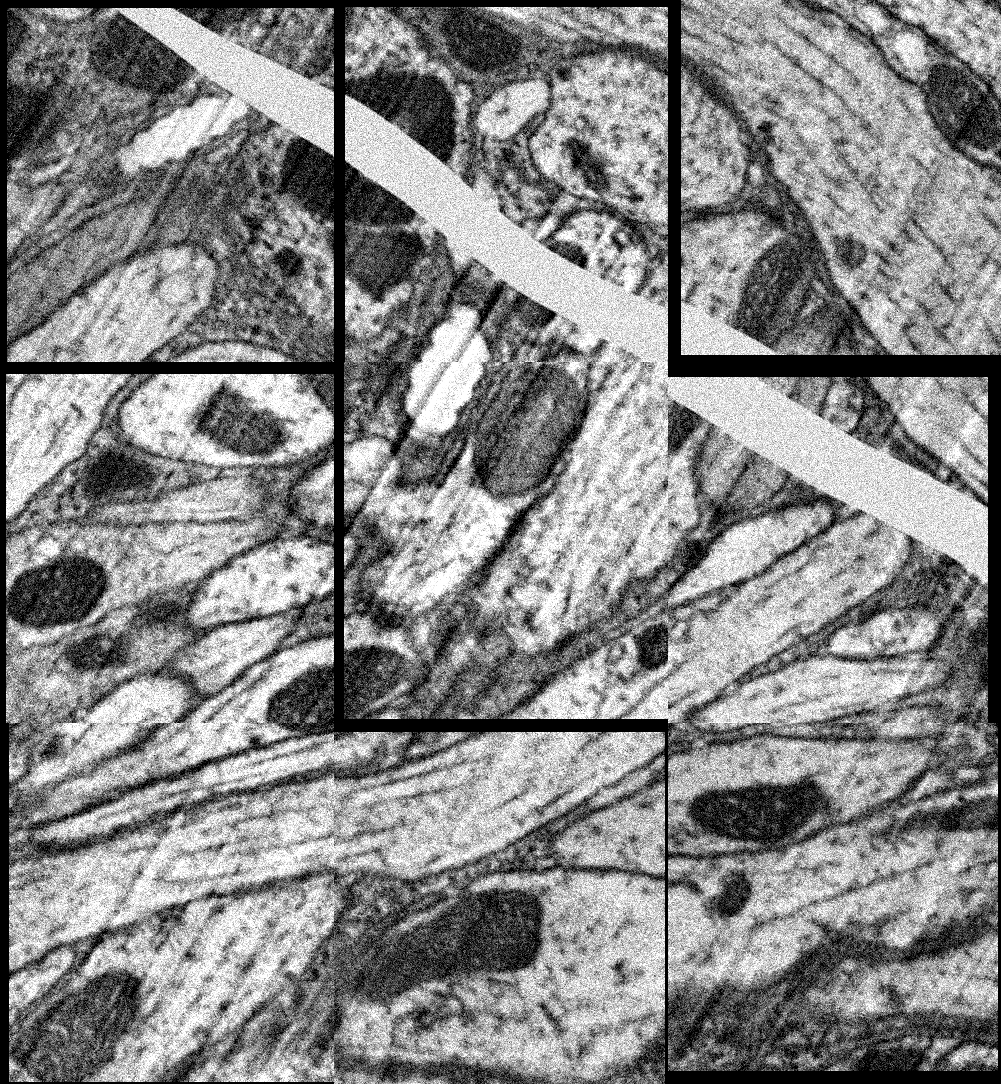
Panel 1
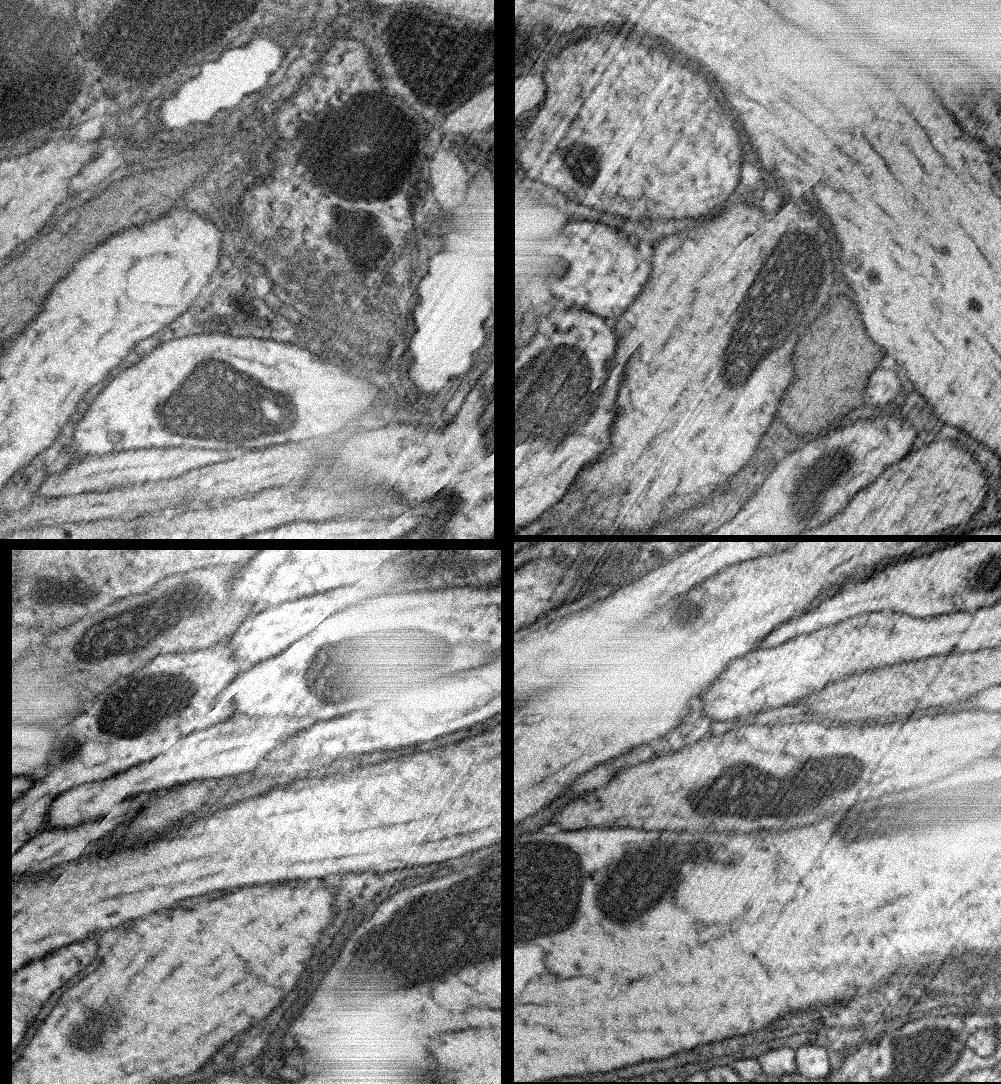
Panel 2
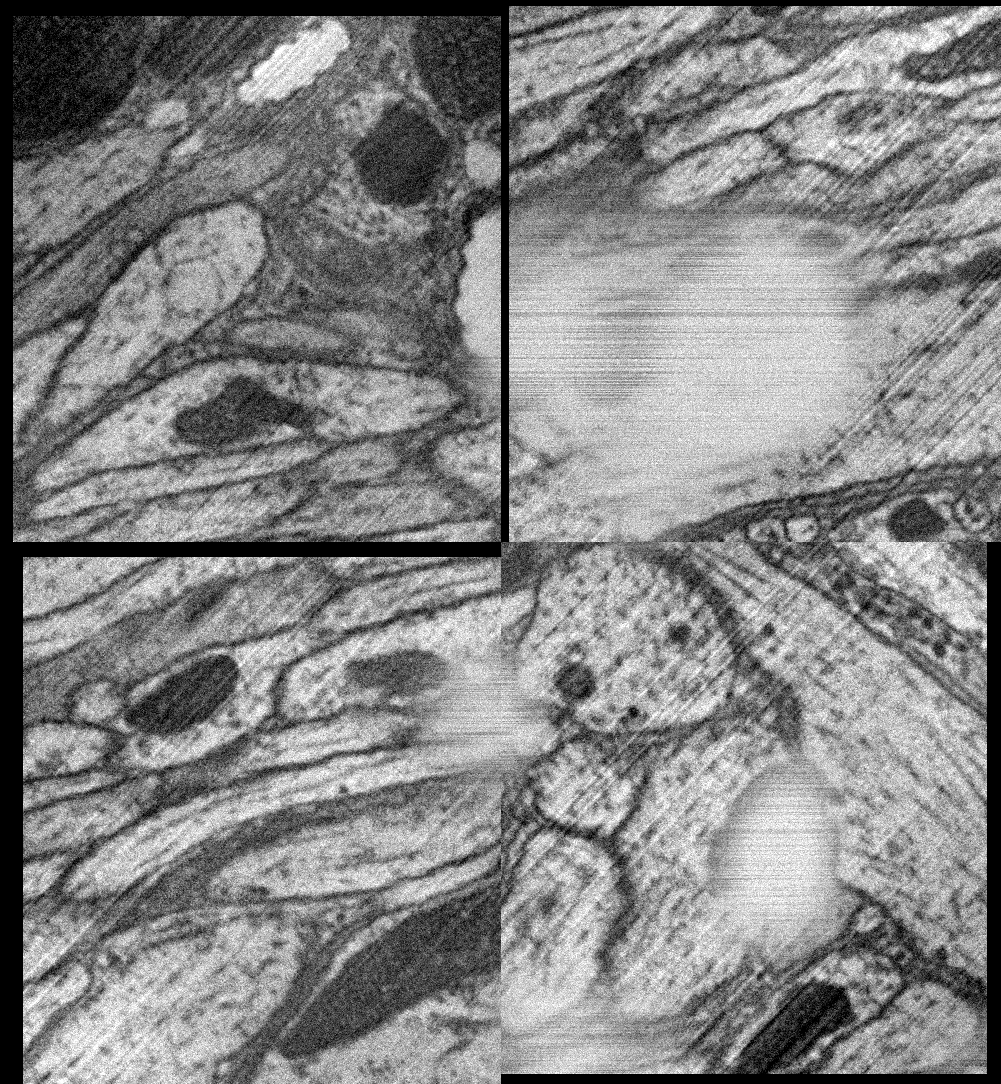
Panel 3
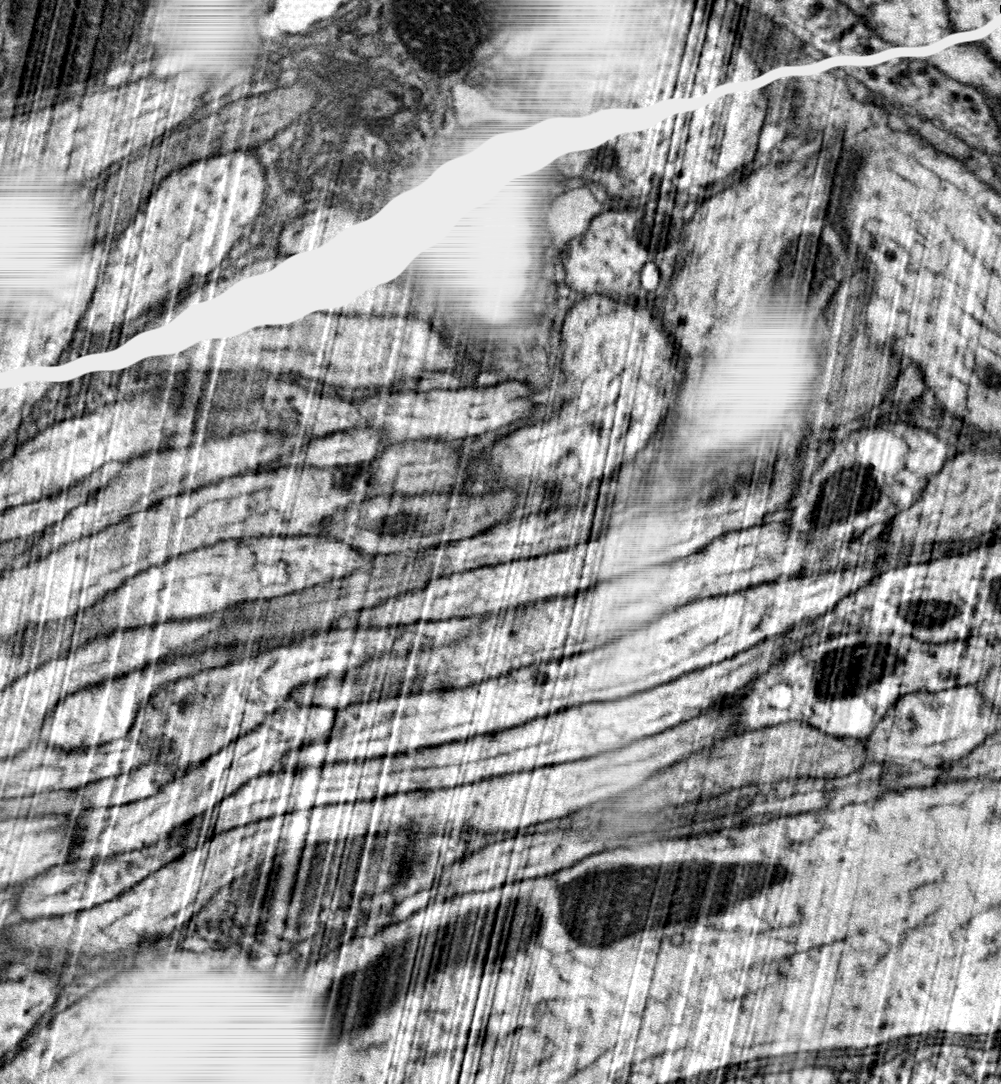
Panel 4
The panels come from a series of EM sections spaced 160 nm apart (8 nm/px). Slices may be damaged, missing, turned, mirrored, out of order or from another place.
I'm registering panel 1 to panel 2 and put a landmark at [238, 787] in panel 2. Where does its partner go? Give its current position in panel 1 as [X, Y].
[214, 805]

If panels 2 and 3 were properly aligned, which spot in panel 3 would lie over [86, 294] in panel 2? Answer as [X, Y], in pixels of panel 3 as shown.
[115, 304]

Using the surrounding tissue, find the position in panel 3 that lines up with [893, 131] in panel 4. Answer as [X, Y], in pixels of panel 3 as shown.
[878, 659]

